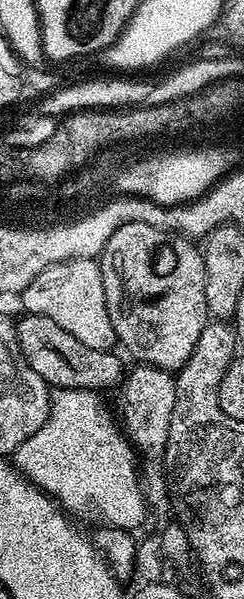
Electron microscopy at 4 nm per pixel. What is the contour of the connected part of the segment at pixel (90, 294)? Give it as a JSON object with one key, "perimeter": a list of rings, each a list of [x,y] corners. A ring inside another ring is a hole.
{"perimeter":[[[95,259],[68,260],[49,266],[26,286],[18,300],[24,303],[23,311],[27,315],[45,316],[58,322],[62,330],[74,334],[78,342],[94,350],[108,350],[117,343],[116,331],[104,301],[100,265]]]}

